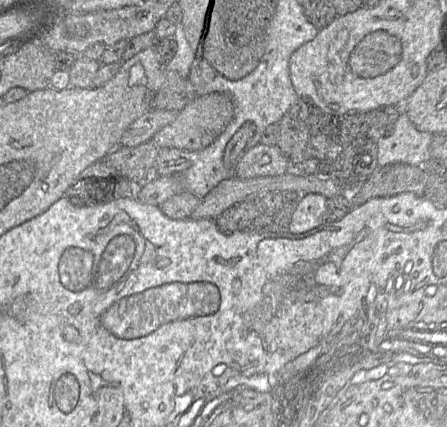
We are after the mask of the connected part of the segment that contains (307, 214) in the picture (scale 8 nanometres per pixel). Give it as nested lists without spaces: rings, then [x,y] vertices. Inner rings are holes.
[[[316,193],[302,195],[293,214],[288,231],[303,234],[323,224],[327,209],[327,198]]]

